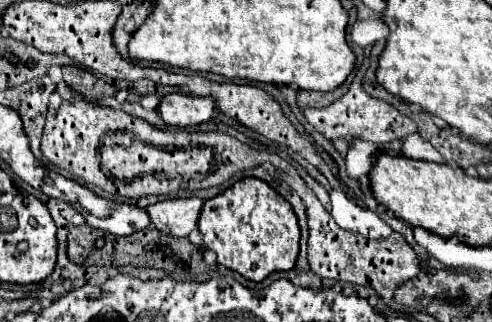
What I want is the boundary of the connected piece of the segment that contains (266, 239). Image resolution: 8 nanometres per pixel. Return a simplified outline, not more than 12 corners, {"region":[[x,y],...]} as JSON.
{"region":[[242,178],[204,202],[204,246],[262,282],[292,270],[300,226],[288,200]]}

